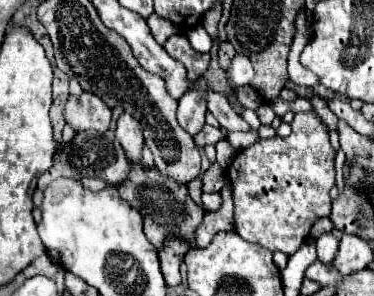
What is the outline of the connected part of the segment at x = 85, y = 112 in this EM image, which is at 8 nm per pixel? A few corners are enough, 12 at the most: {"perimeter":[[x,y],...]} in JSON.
{"perimeter":[[96,94],[68,96],[64,120],[76,134],[106,132],[112,108]]}

